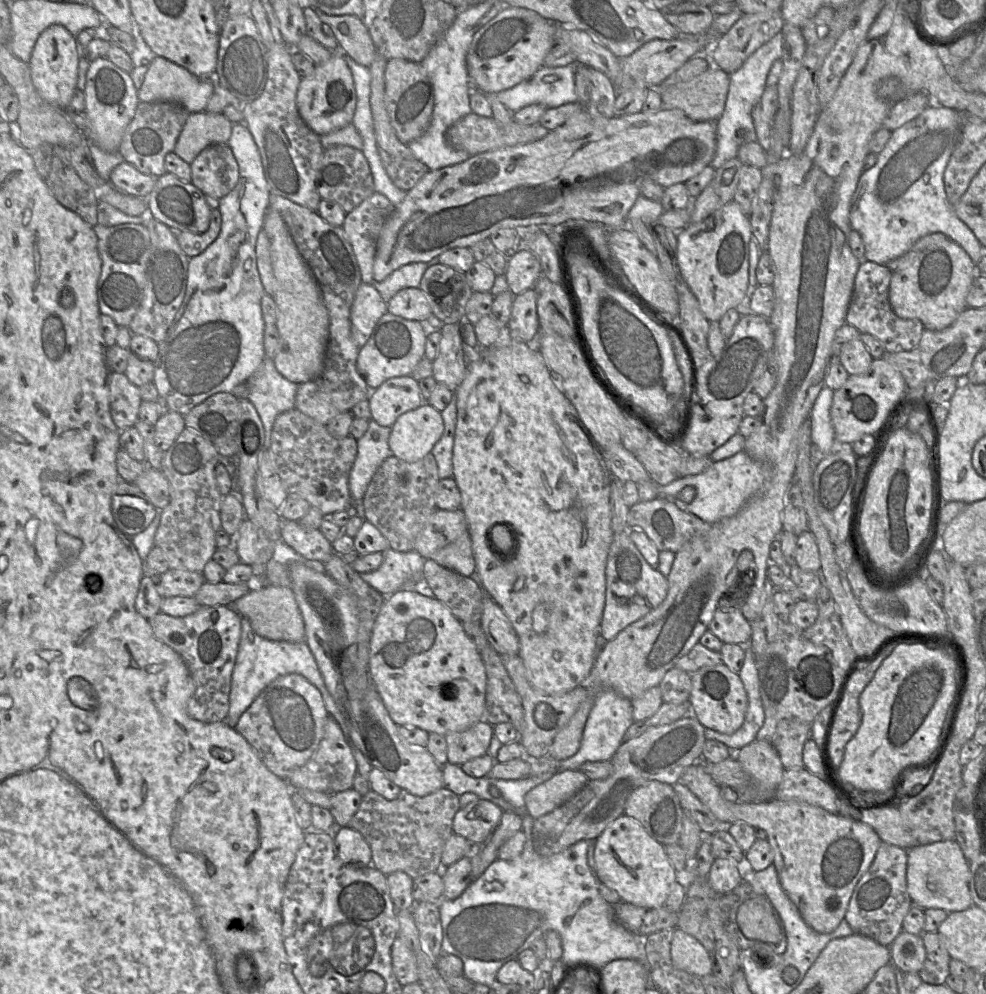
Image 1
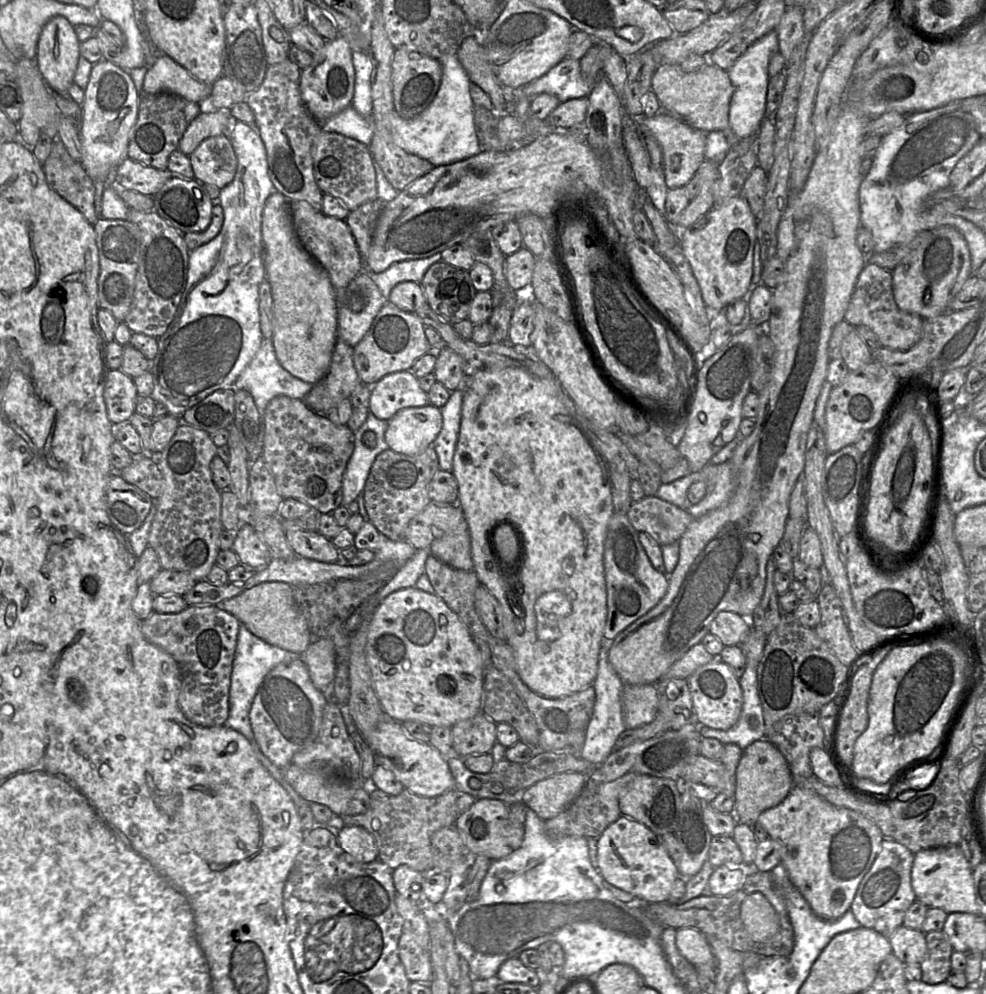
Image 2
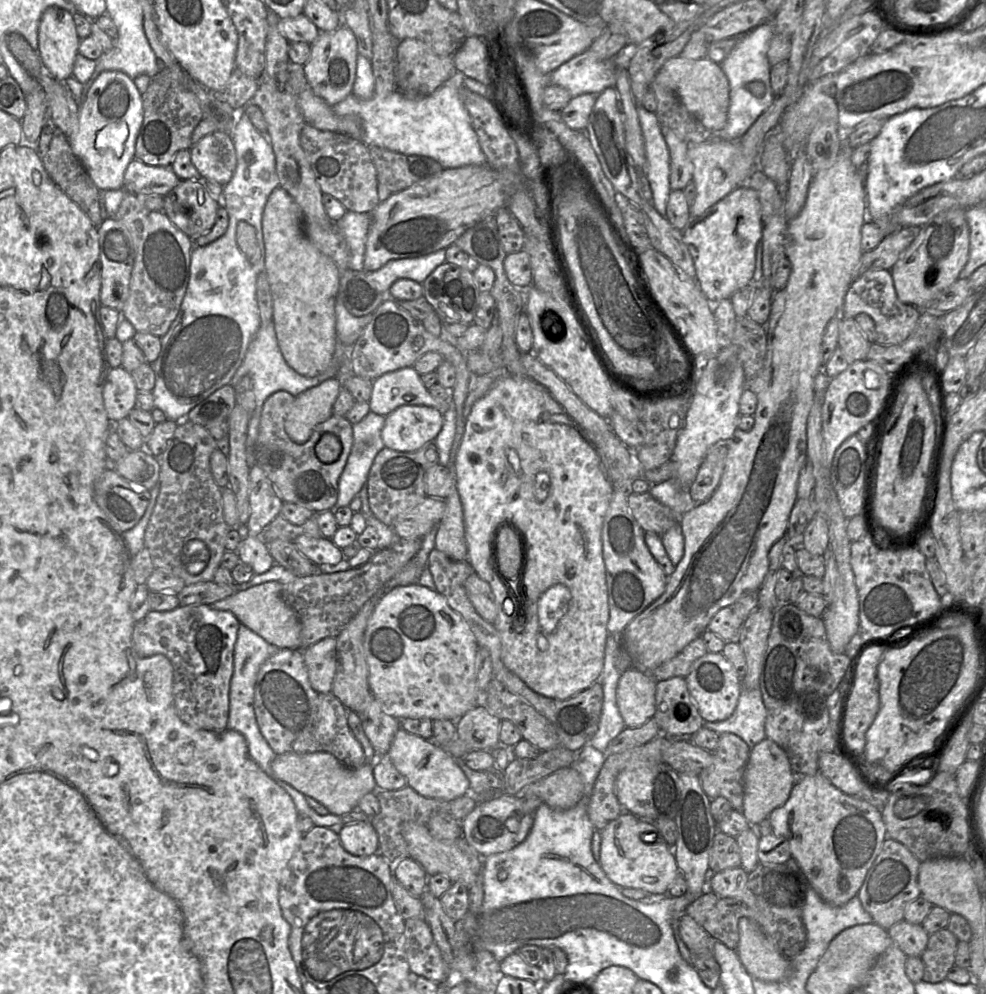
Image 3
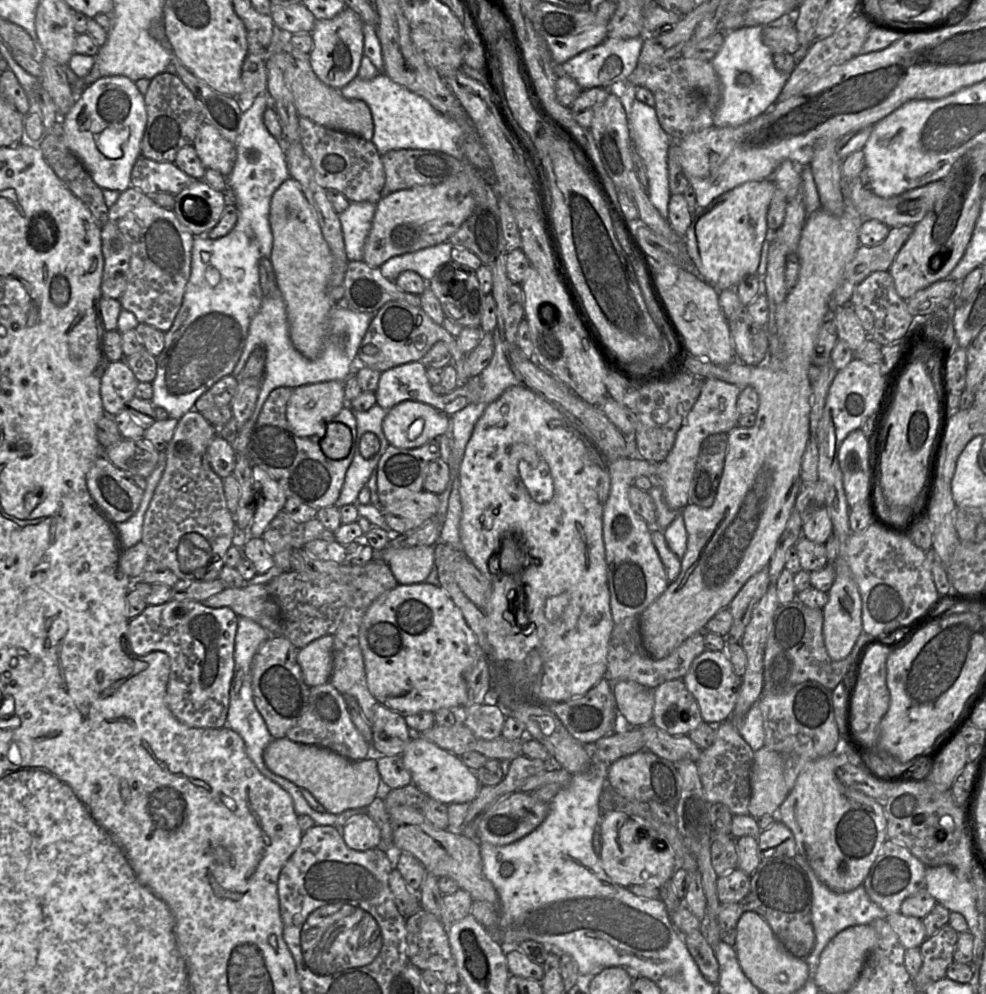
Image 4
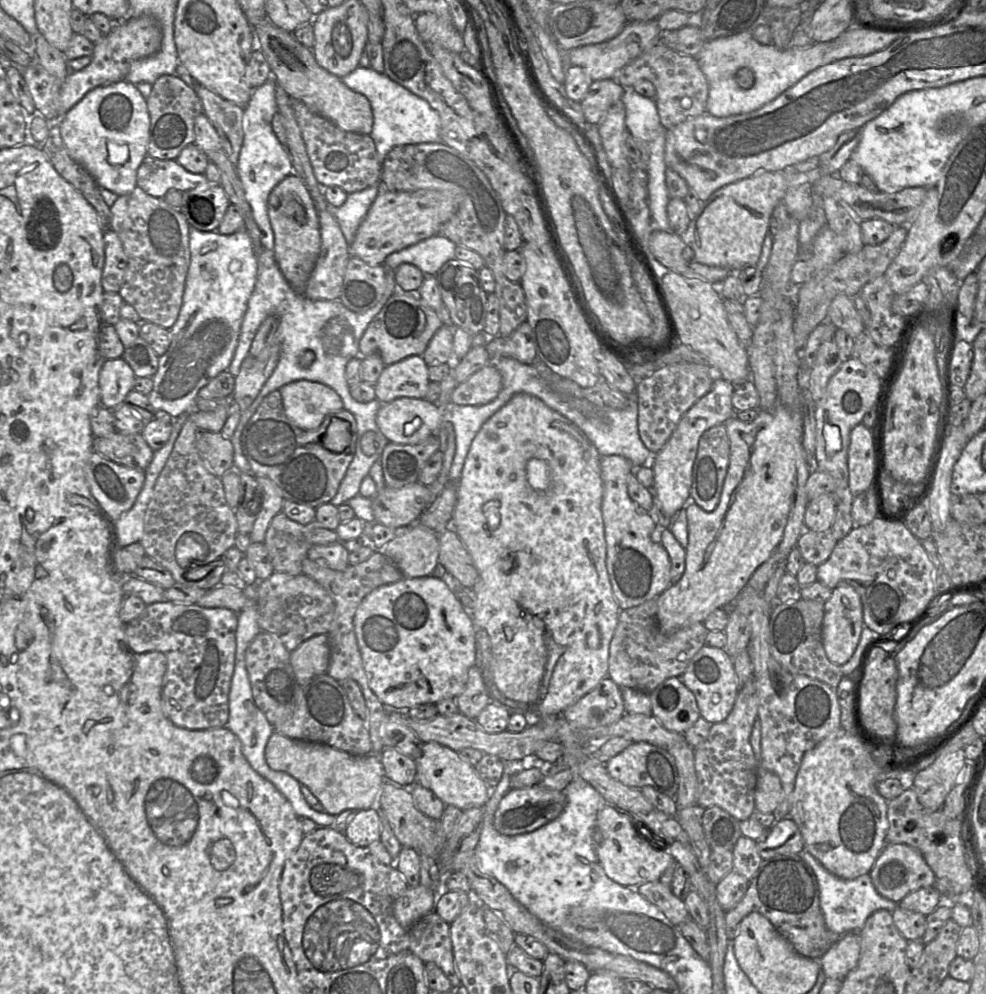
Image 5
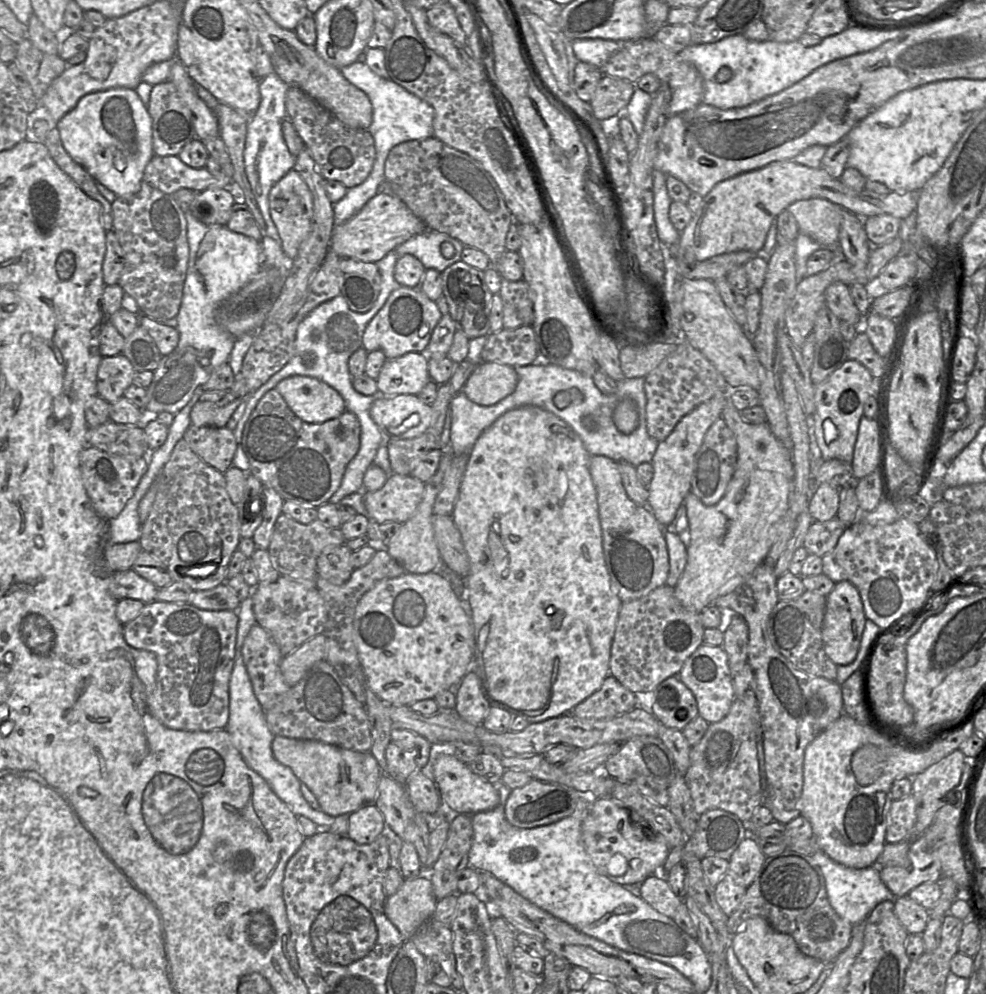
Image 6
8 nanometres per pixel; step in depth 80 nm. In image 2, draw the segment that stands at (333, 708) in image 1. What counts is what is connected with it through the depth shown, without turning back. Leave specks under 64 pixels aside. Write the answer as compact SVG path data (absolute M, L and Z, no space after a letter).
M240 624L236 652L233 662L233 671L231 675L231 685L229 692L229 714L225 722L227 727L241 733L249 740L253 746L258 760L266 768L270 775L284 787L284 789L292 798L296 807L308 802L304 800L289 783L287 783L284 778L283 770L276 767L256 745L250 724L249 713L256 693L265 676L276 666L280 664L289 664L292 661L300 658L301 655L302 654L294 654L264 642L252 634L245 625Z

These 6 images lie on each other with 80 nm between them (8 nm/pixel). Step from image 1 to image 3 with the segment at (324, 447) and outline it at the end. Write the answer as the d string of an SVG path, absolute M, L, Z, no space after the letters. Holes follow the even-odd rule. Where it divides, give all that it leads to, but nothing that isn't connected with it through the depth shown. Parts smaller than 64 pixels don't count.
M280 390L274 392L265 401L255 445L255 464L264 470L283 502L303 506L314 513L334 511L338 498L339 478L352 451L353 424L345 416L332 415L314 427L306 442L297 443L285 431L285 419L295 397L289 392ZM327 432L337 435L342 444L341 455L332 463L322 462L315 453L317 442Z

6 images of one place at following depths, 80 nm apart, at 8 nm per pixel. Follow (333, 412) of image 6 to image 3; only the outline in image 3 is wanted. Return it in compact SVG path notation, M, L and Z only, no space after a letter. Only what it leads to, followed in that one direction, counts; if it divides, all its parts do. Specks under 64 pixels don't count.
M330 378L297 395L285 419L285 431L288 436L297 443L306 442L314 427L333 415L333 405L342 388L339 378Z

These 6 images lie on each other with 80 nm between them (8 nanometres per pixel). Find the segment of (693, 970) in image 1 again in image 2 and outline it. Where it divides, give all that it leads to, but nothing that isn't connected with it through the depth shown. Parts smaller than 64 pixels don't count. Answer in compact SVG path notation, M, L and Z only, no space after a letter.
M695 928L676 930L676 947L679 953L694 967L714 965L714 955L704 934Z

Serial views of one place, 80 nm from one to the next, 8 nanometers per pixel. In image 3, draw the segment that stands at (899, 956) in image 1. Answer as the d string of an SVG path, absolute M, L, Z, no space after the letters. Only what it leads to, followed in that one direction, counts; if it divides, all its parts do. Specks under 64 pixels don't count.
M905 920L890 927L888 935L892 943L896 944L907 957L921 957L929 938L922 925L911 924Z

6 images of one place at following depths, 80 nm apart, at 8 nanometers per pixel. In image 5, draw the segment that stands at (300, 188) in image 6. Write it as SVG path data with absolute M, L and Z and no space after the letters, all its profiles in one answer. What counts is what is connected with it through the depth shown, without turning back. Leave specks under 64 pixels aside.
M294 172L280 181L268 196L268 216L274 232L274 256L290 287L303 294L321 249L317 210L302 179Z

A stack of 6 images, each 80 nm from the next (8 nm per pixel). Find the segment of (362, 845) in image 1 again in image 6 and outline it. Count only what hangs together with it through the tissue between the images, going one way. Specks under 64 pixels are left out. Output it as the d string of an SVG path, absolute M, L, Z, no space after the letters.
M368 804L349 814L348 837L357 844L372 843L387 829L384 817L377 806Z

